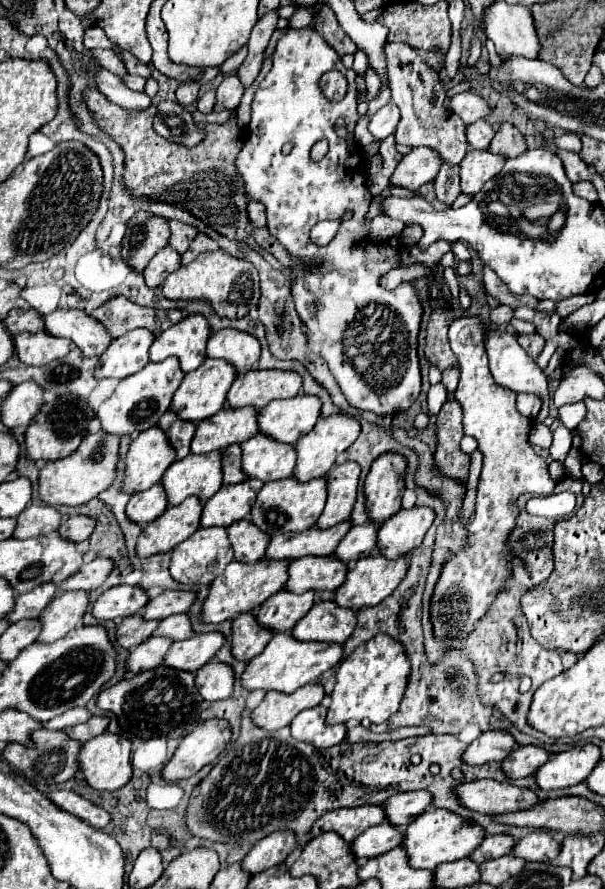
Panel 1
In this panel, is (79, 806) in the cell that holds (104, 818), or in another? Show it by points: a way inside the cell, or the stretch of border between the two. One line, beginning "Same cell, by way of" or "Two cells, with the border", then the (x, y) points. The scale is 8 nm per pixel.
Same cell, by way of (91, 815)

